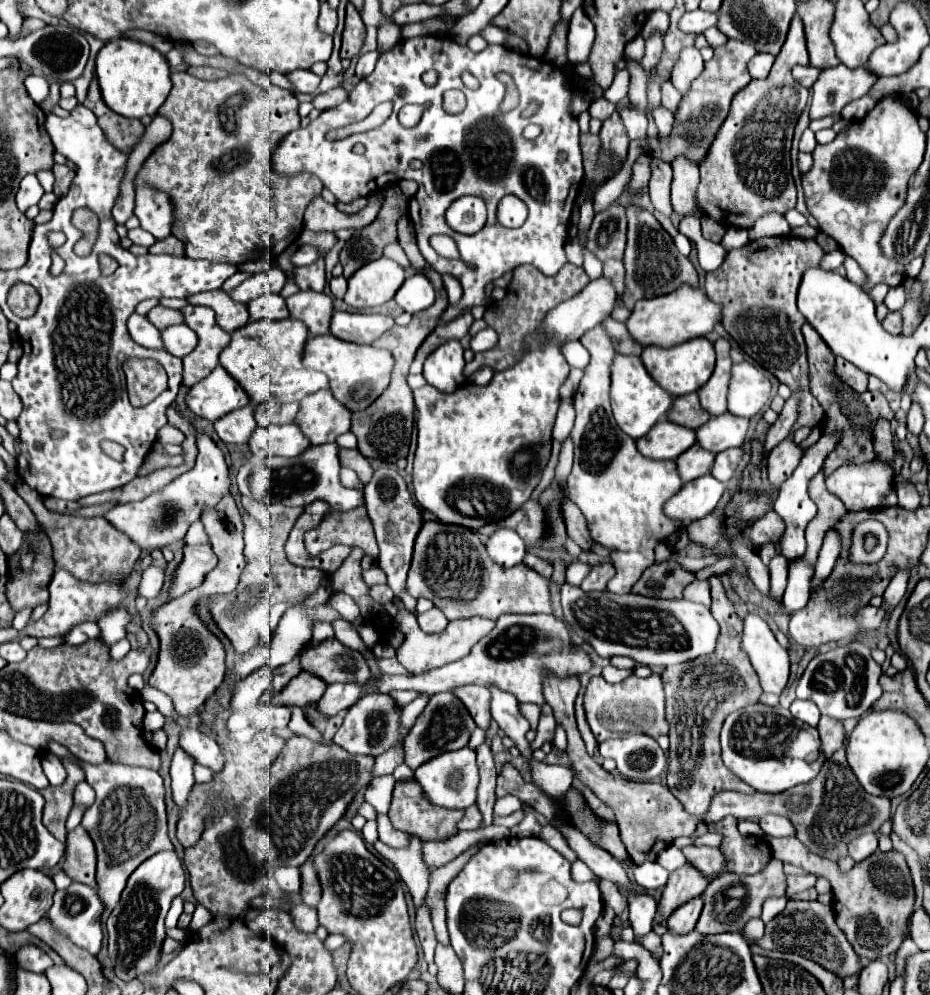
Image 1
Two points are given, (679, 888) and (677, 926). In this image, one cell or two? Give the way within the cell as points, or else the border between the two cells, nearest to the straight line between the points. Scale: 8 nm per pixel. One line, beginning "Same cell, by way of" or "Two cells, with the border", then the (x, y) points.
Two cells, with the border (666, 918), (669, 917), (669, 913), (673, 912), (673, 909), (685, 904), (693, 897), (701, 895)

